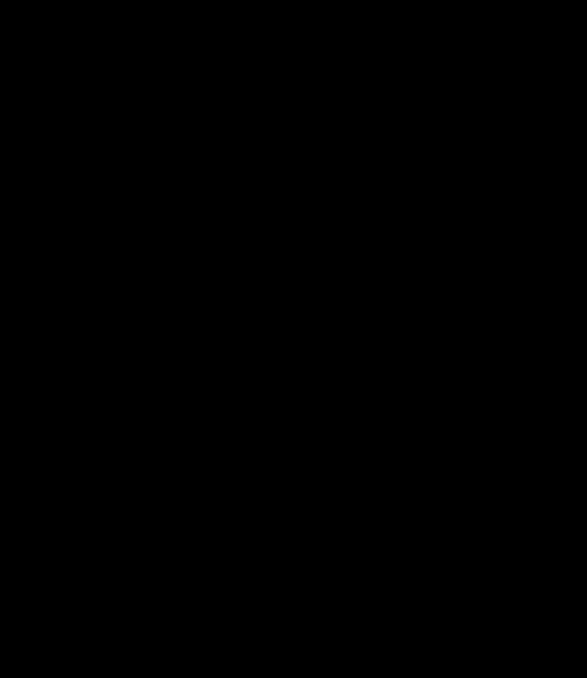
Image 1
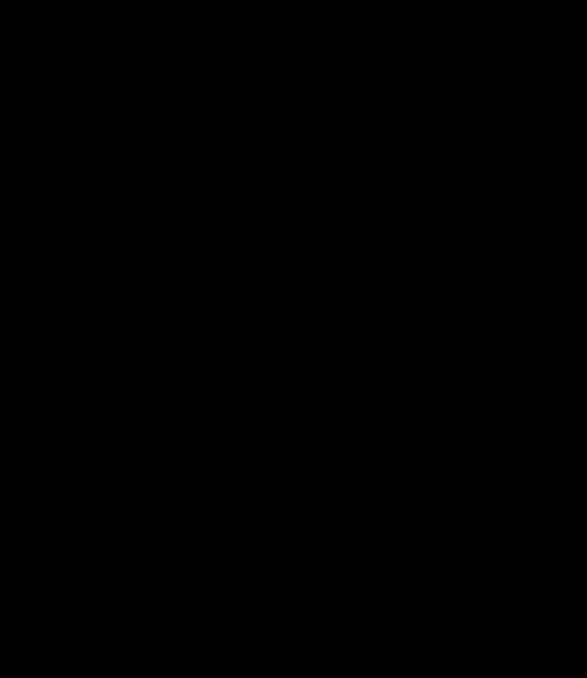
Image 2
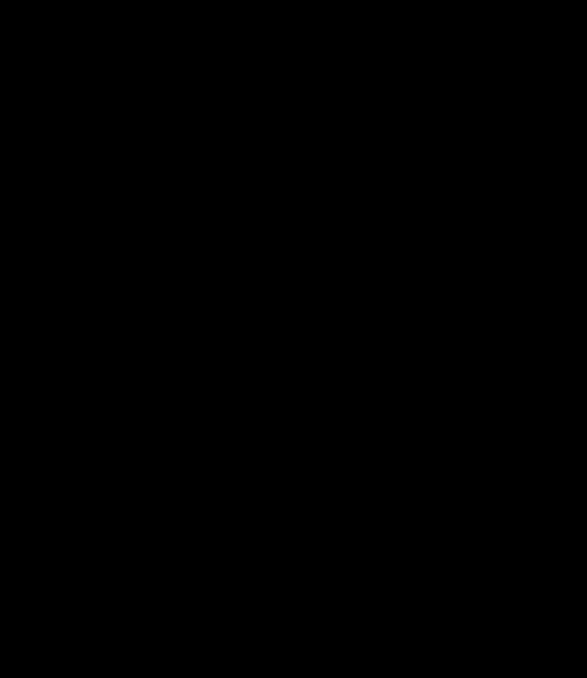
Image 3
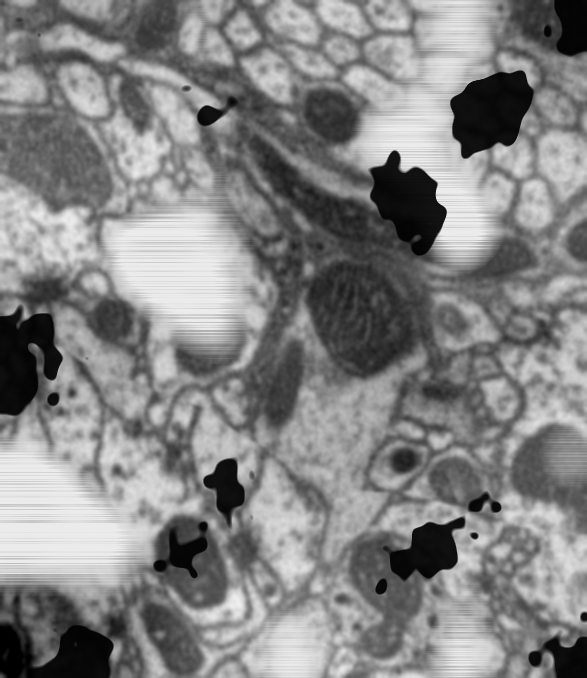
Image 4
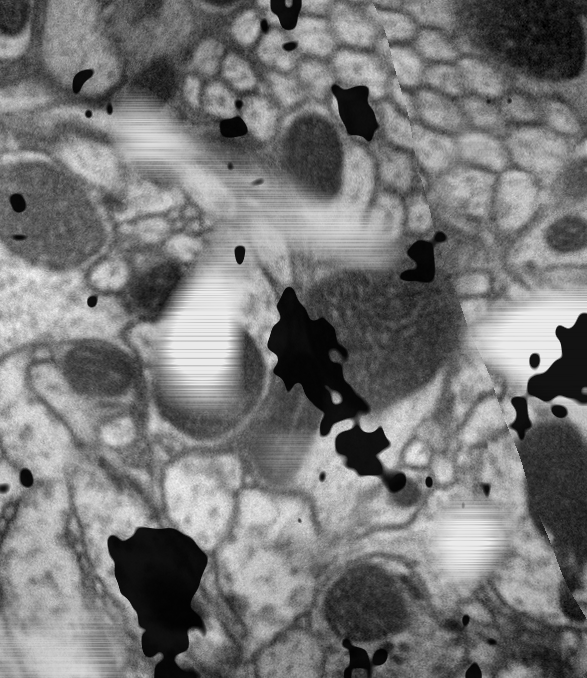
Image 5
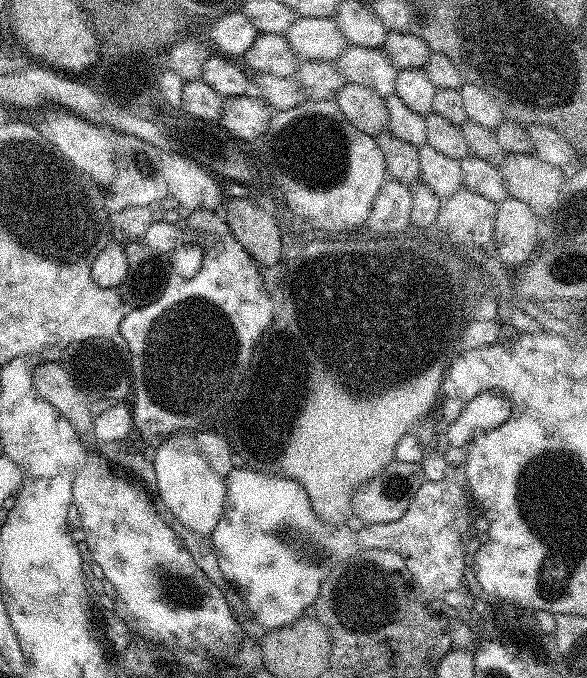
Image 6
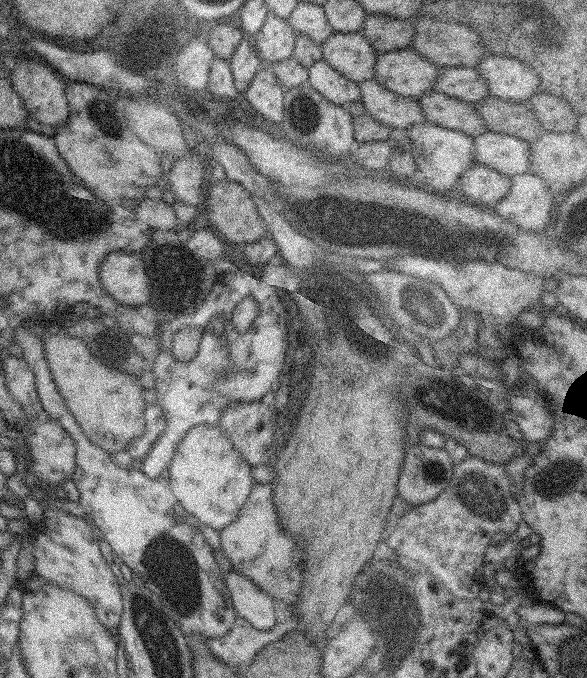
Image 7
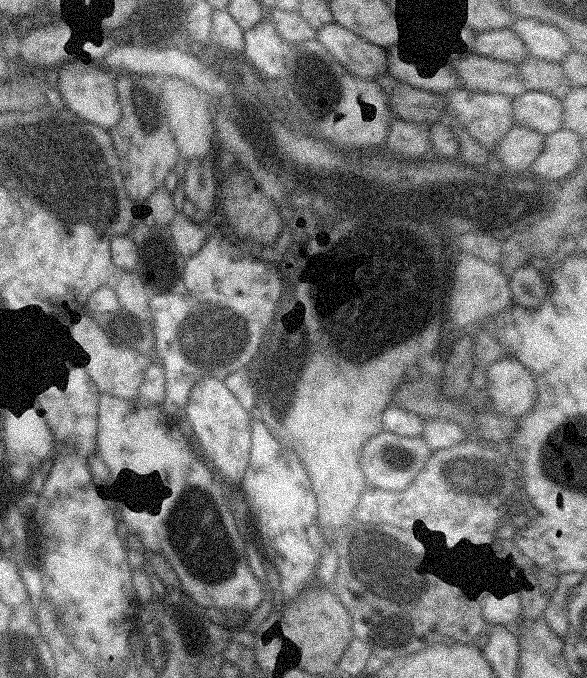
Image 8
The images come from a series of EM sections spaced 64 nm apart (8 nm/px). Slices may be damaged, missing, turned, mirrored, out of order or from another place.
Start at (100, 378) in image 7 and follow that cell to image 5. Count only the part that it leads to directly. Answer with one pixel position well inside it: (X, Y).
(47, 381)

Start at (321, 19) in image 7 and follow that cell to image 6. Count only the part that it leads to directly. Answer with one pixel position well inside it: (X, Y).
(314, 40)

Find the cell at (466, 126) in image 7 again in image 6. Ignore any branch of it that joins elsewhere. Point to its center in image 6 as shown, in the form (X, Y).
(444, 138)

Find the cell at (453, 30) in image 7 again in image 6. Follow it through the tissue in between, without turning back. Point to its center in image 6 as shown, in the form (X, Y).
(437, 69)

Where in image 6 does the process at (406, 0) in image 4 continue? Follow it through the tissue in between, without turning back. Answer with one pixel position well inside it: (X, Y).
(393, 11)

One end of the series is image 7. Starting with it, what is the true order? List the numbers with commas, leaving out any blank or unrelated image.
7, 4, 8, 5, 6

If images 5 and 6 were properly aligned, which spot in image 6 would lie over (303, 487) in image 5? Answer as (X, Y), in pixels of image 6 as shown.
(295, 474)

